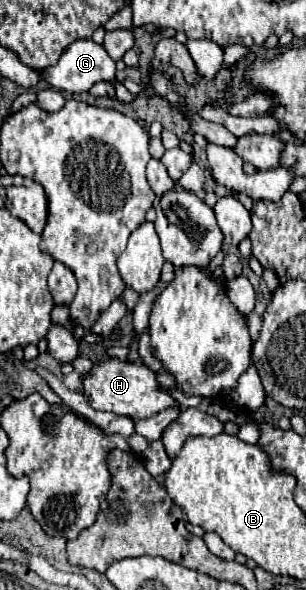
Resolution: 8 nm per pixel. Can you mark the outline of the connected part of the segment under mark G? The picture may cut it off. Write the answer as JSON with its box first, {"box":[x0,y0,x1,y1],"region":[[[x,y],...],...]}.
{"box":[40,39,116,93],"region":[[[80,39],[64,51],[60,61],[52,67],[40,71],[42,79],[48,81],[54,89],[68,93],[86,93],[92,85],[100,81],[114,81],[116,63],[104,51],[102,45]]]}

